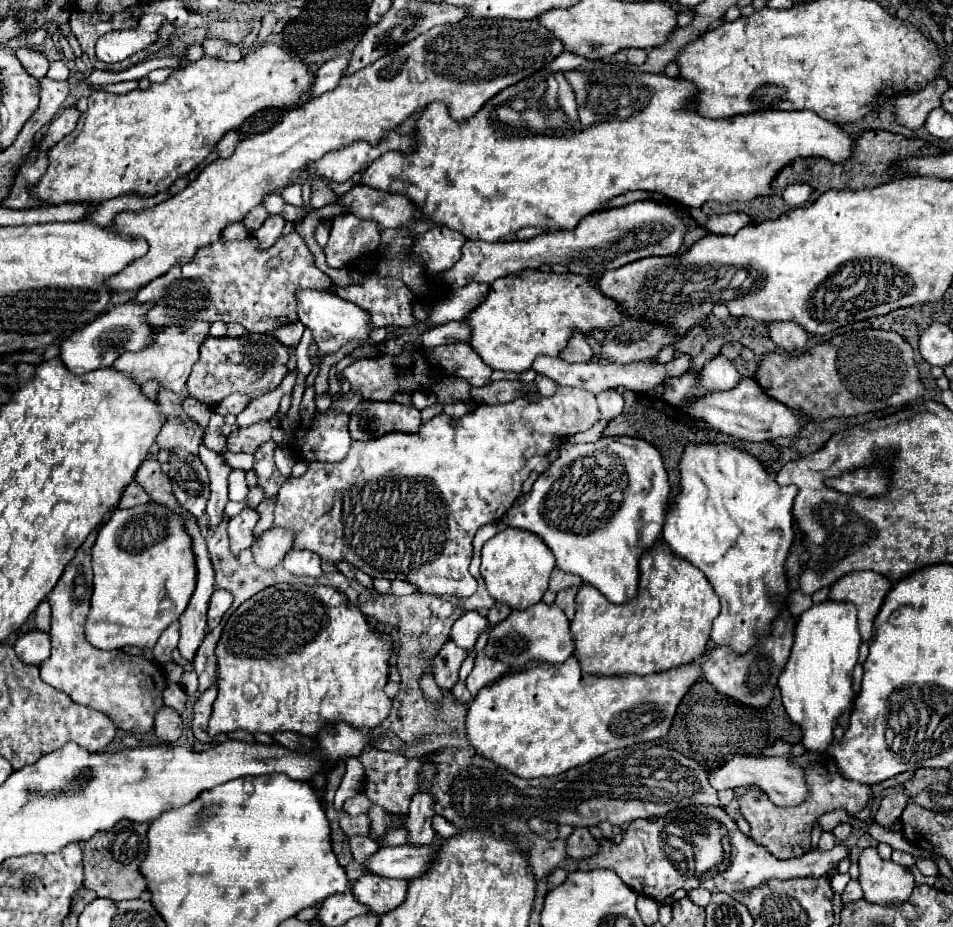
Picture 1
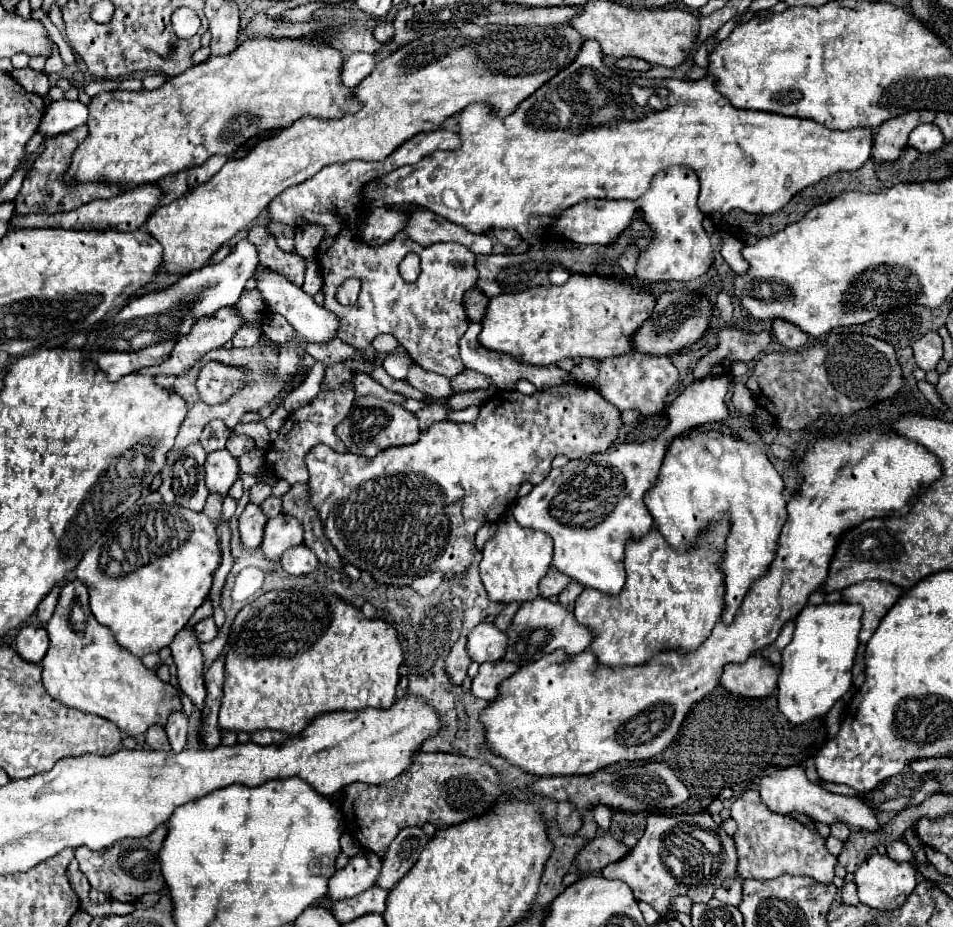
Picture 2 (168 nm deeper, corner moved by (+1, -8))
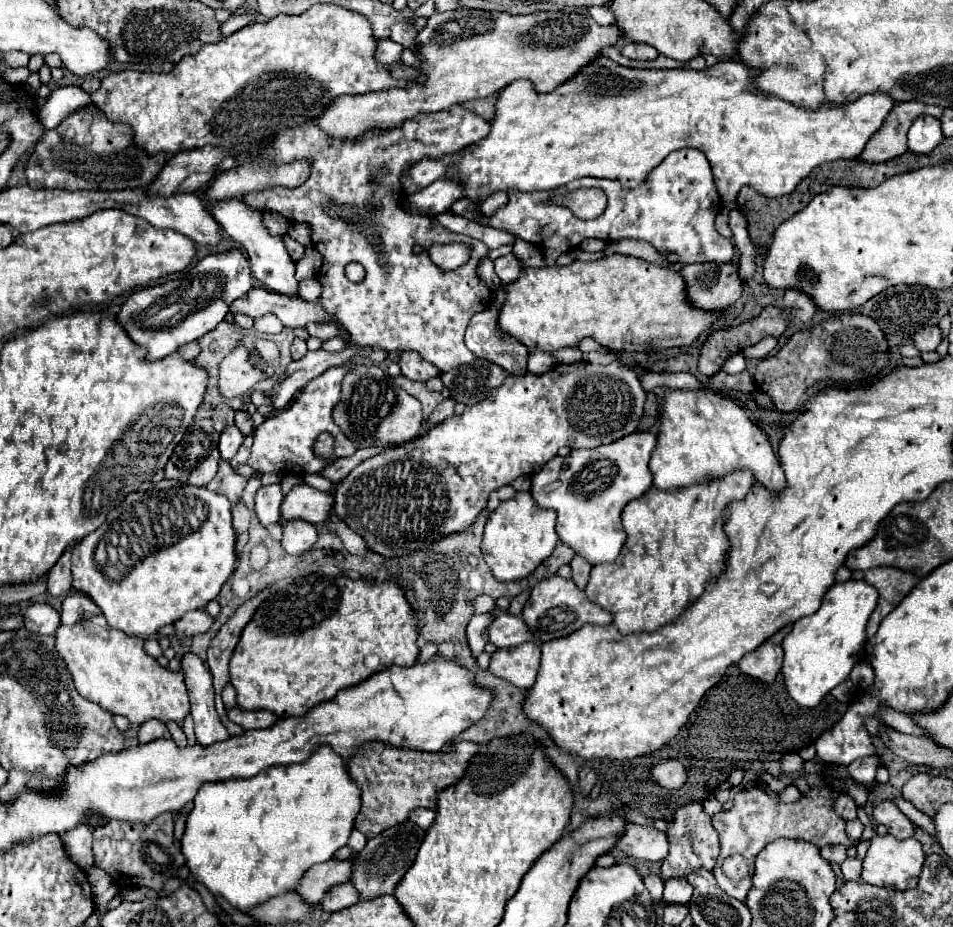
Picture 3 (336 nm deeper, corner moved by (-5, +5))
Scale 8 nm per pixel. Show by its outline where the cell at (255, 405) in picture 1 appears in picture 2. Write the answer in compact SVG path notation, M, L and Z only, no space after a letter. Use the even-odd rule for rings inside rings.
M274 411L268 419L264 419L264 423L270 431L278 431L280 425L286 421L286 415L288 415L288 411Z

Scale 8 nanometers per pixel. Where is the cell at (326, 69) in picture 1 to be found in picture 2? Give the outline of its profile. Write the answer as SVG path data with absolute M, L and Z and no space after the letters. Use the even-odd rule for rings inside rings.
M352 53L346 61L344 61L344 69L342 69L342 83L346 87L356 87L364 77L368 77L372 73L376 65L374 55L368 53Z

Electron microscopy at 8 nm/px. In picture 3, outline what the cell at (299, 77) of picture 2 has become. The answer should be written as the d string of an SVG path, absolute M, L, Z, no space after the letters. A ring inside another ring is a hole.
M332 4L312 6L300 16L278 14L268 22L248 24L216 44L202 46L198 54L182 58L168 74L138 70L114 72L102 80L102 86L92 94L92 102L108 120L132 126L132 142L150 156L158 152L178 154L206 144L228 150L278 134L278 124L280 130L302 126L316 118L336 96L404 88L404 80L392 78L386 66L376 64L374 48L376 40L364 16Z

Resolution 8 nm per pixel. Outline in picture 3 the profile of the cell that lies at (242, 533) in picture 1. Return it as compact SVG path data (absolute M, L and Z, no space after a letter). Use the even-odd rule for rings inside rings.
M270 484L270 486L262 486L256 492L256 516L260 520L262 526L270 526L274 522L280 520L280 504L282 504L282 490L280 484Z

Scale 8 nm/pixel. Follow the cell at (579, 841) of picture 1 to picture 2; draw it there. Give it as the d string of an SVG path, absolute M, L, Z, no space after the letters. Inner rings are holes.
M610 833L600 835L592 839L576 857L576 867L582 873L600 871L610 863L616 863L630 853L630 847L626 847L620 839L614 839Z

